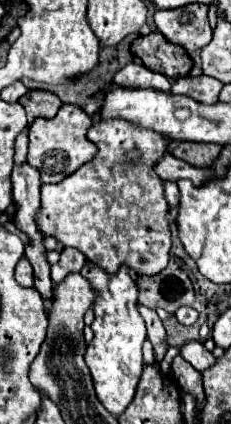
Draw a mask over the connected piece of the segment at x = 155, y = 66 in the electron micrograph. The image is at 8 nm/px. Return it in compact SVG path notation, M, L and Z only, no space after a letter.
M157 31L135 39L131 51L145 63L145 67L171 79L187 77L193 69L193 59L189 57L189 53L183 51L183 47L169 43Z

